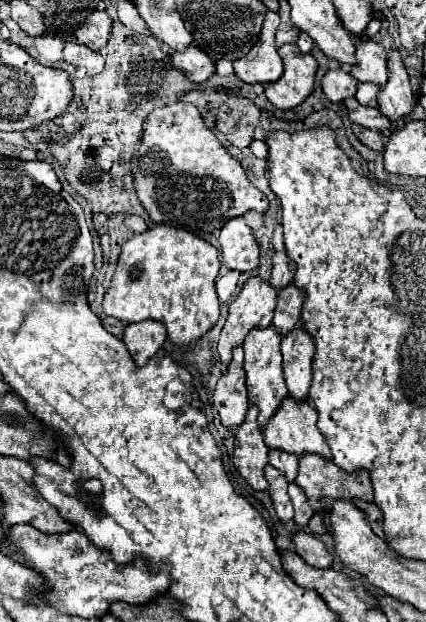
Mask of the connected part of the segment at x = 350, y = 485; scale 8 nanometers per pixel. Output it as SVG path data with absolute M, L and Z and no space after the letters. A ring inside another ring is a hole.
M303 453L303 457L299 457L299 473L295 477L295 483L307 493L309 503L315 511L323 509L325 513L331 509L331 503L335 499L365 499L365 501L373 501L373 489L371 489L371 481L369 481L369 473L365 473L365 469L357 469L357 471L343 471L339 469L331 459L325 459L321 455L313 455L313 453ZM319 497L325 497L325 505L321 507Z

